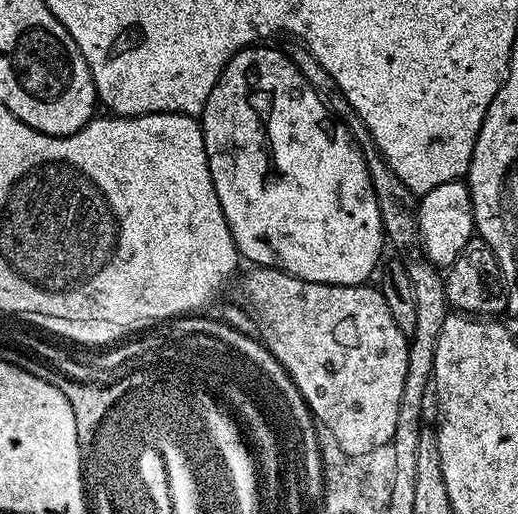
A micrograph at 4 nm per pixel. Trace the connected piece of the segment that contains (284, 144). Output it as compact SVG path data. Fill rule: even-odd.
M251 45L237 51L226 62L225 69L220 73L212 93L208 93L208 101L204 105L200 122L202 136L208 153L208 165L212 173L212 185L216 189L216 197L220 201L220 209L224 209L224 217L228 221L228 229L234 238L234 244L238 246L239 256L247 259L247 264L259 267L274 267L289 275L295 275L298 279L312 281L313 283L330 283L331 285L348 285L357 287L365 284L370 274L377 272L380 267L378 258L382 255L382 243L384 247L384 232L380 209L376 205L376 193L372 189L370 174L366 168L366 159L358 150L358 145L350 135L346 124L335 119L327 112L324 101L308 85L306 78L300 73L300 69L286 56L285 50L270 45Z

